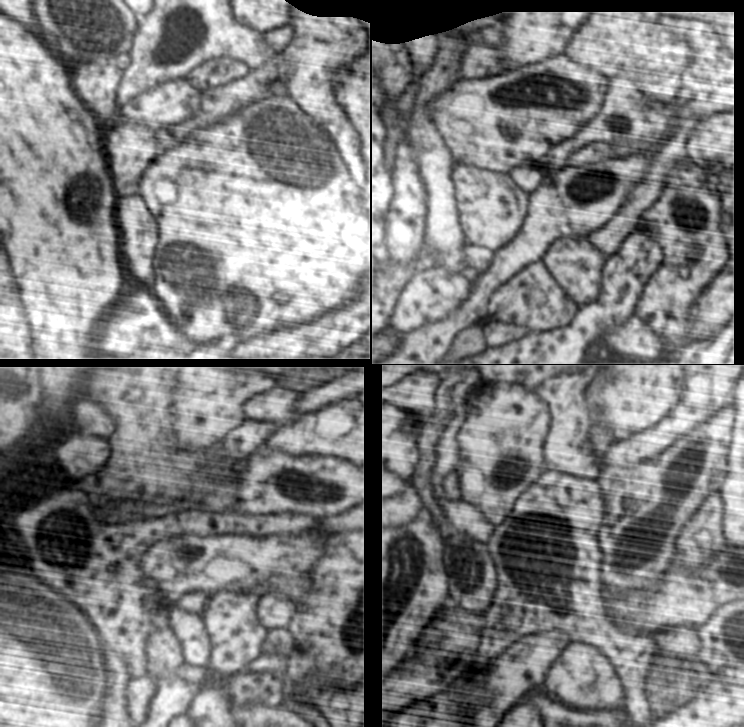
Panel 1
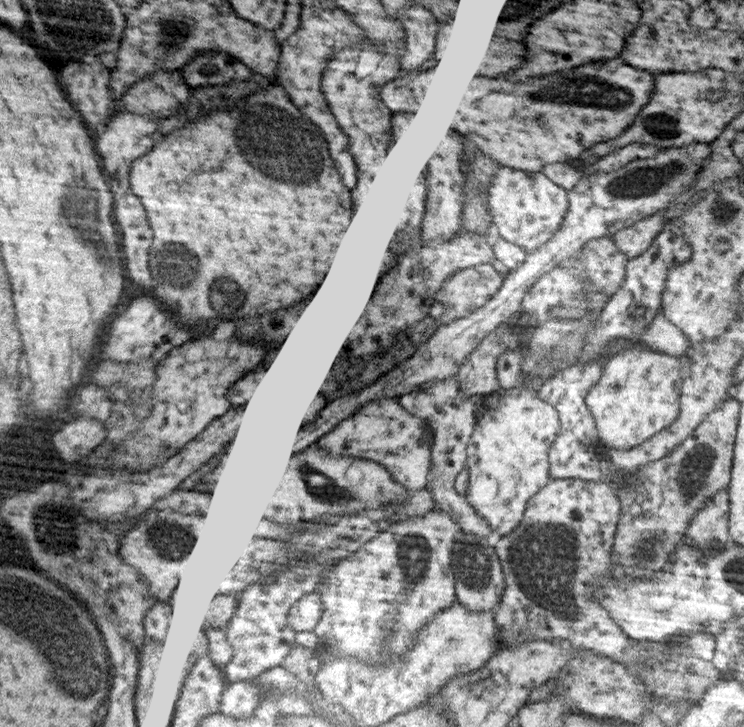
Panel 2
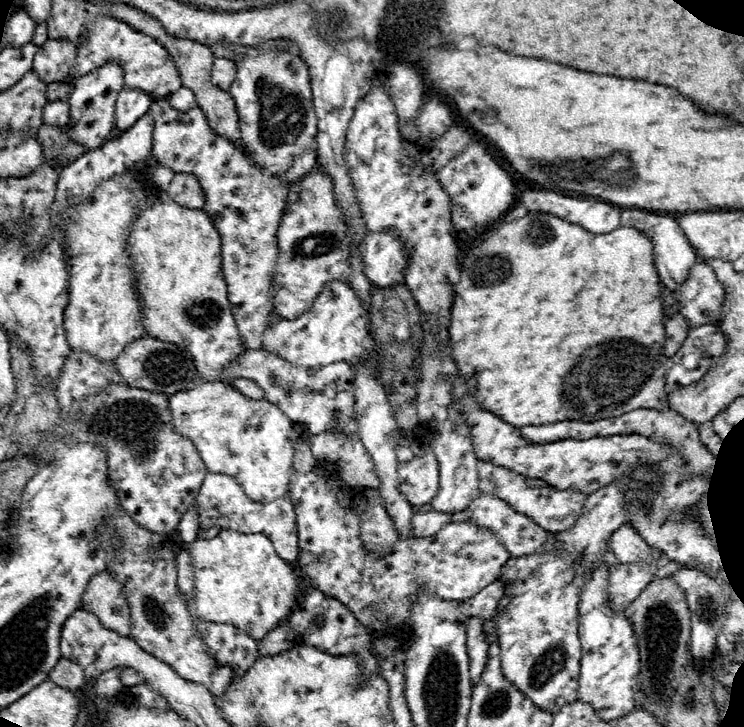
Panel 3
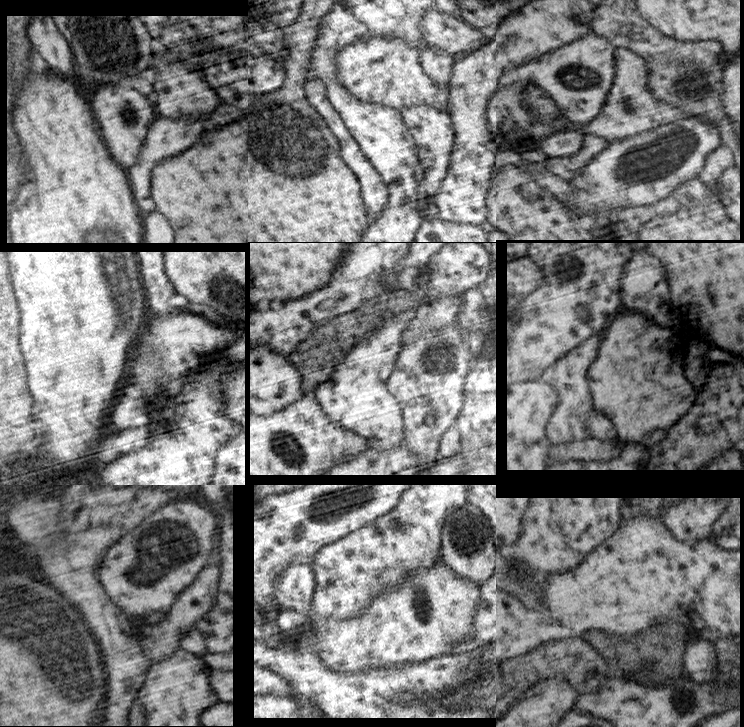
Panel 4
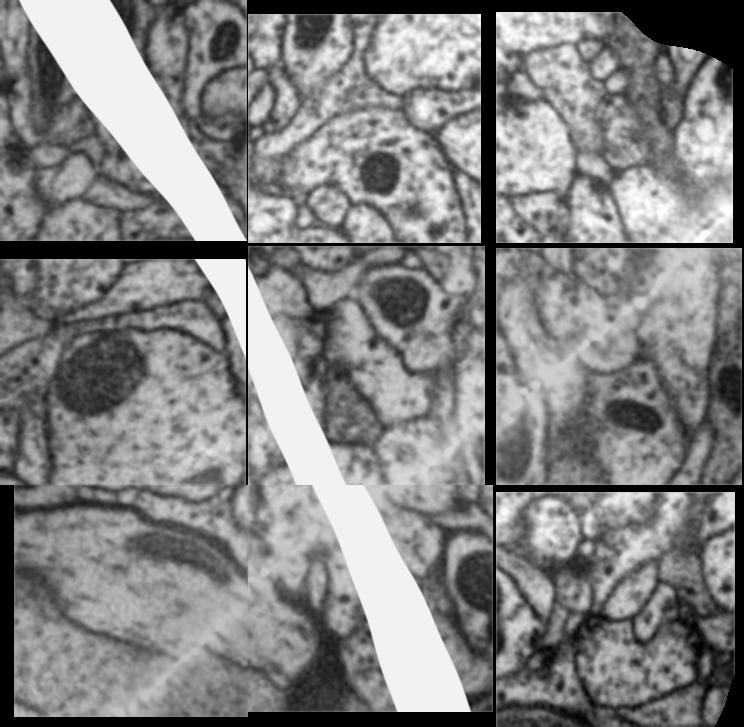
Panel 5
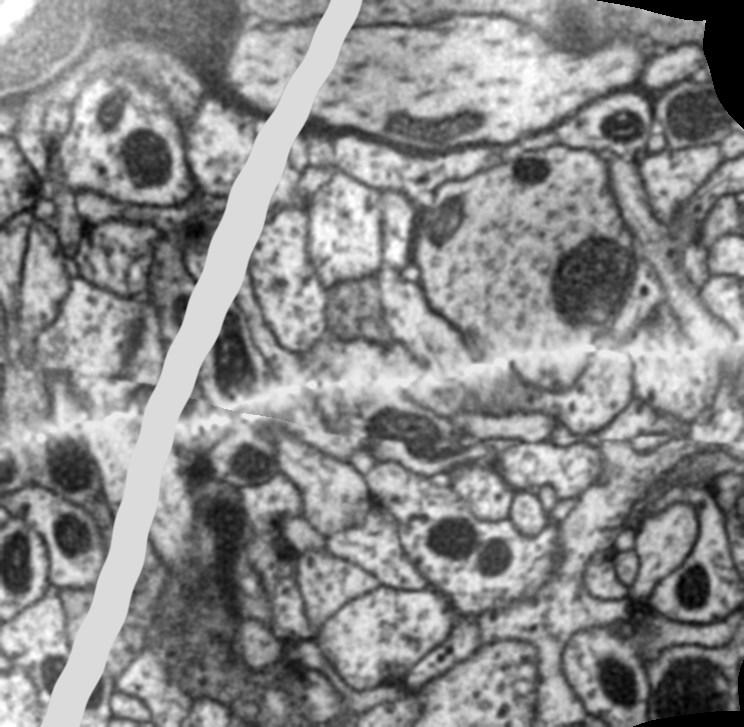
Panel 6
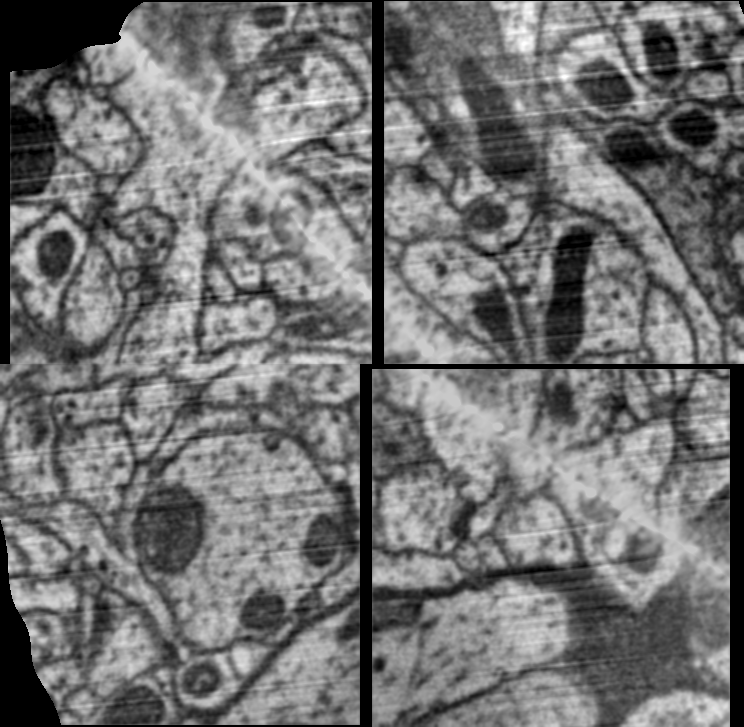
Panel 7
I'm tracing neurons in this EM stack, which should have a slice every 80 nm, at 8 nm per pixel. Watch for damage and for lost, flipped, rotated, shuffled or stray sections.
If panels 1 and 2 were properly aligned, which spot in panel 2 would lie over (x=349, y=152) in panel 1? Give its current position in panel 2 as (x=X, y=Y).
(x=340, y=152)

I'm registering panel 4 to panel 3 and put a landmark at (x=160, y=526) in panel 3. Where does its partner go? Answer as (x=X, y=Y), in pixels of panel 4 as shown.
(x=603, y=502)

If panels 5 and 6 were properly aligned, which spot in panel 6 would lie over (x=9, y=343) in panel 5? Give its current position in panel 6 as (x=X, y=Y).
(x=686, y=273)

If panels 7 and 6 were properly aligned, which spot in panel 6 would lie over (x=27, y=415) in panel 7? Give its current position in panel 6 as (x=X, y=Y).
(x=718, y=433)

